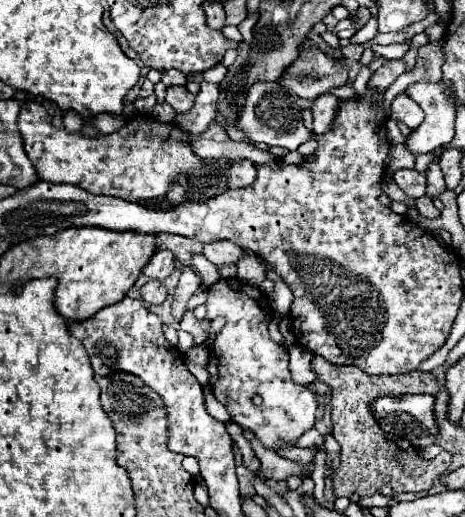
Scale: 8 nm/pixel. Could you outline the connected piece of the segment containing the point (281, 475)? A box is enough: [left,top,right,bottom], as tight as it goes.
[244,431,302,481]

